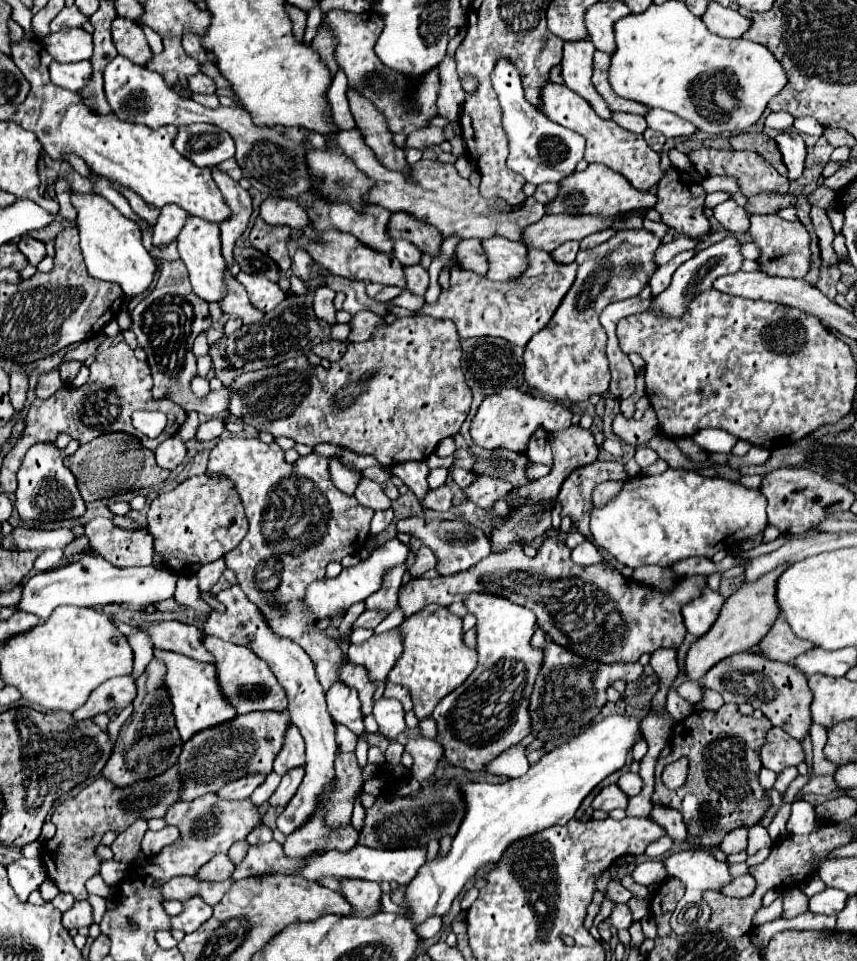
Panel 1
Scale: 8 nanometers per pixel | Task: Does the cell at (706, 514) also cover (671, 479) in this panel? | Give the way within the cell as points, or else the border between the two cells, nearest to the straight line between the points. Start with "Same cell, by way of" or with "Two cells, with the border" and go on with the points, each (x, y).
Same cell, by way of (687, 515)

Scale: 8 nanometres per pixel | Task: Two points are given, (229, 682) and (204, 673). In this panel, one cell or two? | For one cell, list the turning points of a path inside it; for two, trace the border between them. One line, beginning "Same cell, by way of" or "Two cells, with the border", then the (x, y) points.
Two cells, with the border (214, 663), (217, 681), (222, 694), (225, 696), (226, 702), (229, 702), (230, 706), (234, 707), (237, 715)

